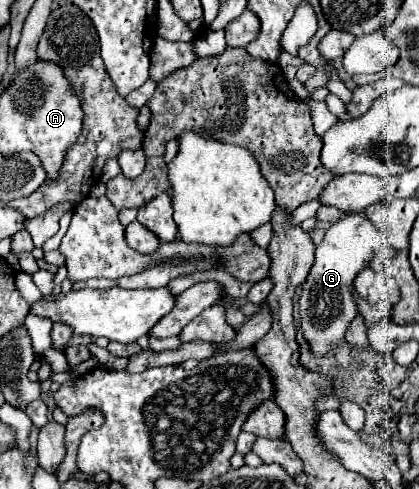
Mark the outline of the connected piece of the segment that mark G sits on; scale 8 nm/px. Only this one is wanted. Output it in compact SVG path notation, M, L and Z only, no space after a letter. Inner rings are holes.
M347 214L337 224L333 224L323 242L315 250L315 264L311 266L305 282L301 284L299 296L299 314L301 328L311 346L313 356L321 358L333 352L337 346L345 344L345 332L353 318L359 314L359 308L353 298L353 280L367 268L379 250L379 232L369 224L365 214Z

